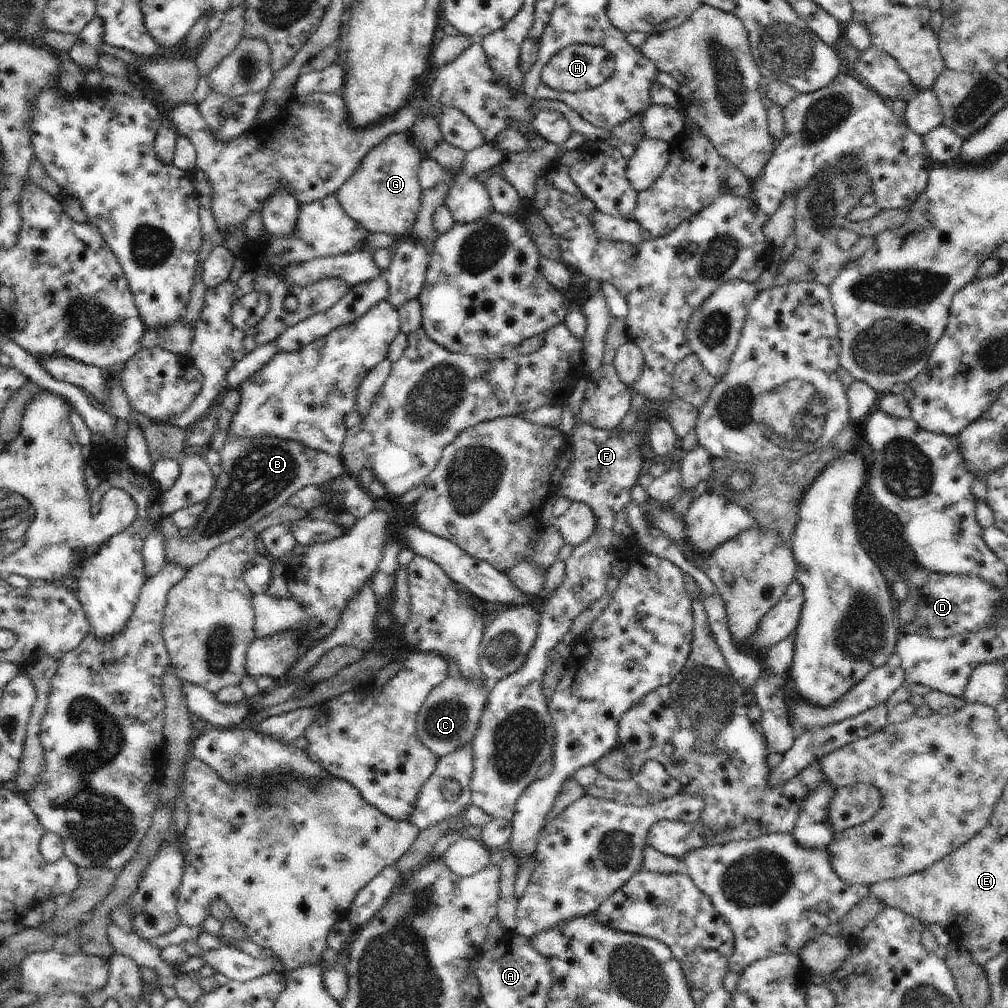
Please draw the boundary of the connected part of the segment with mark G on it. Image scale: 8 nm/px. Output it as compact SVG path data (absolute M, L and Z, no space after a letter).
M409 133L388 136L360 162L356 172L344 182L335 195L349 218L370 233L386 233L405 237L416 223L422 190L418 181L420 164L425 154Z

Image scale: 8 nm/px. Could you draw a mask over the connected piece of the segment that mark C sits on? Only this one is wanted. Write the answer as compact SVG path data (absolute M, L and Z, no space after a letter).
M462 674L448 676L428 694L420 708L417 715L417 736L420 741L439 758L452 754L460 746L472 744L488 704L491 688L492 682L484 677L480 680L465 680Z

